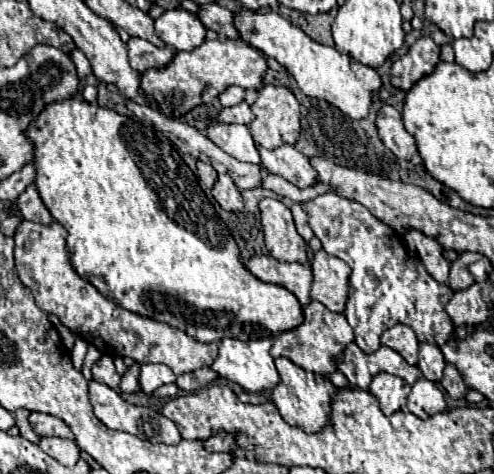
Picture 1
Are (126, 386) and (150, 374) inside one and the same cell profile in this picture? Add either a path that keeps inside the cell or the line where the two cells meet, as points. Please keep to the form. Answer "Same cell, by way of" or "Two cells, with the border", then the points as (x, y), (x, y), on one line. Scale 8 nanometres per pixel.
Two cells, with the border (140, 365), (139, 382), (141, 383), (142, 391)

